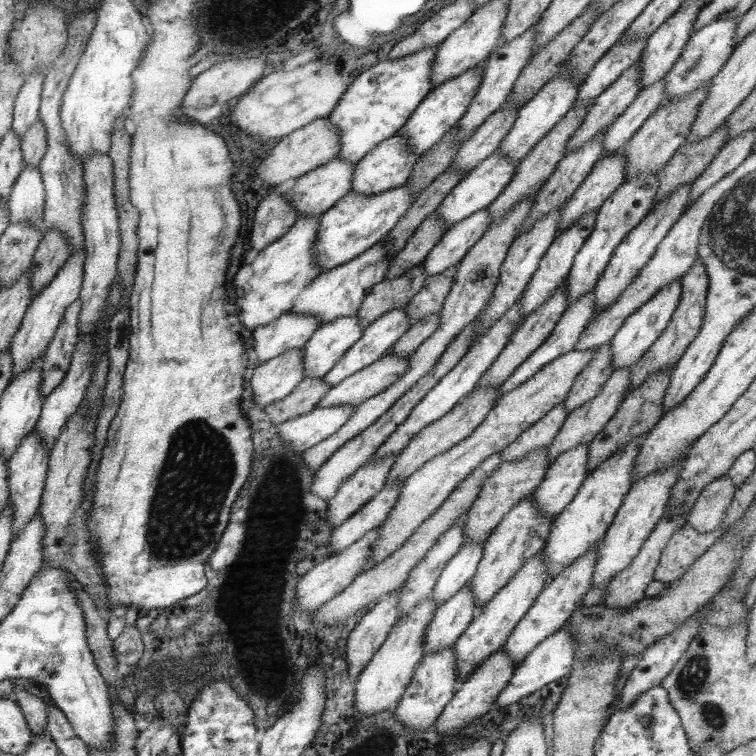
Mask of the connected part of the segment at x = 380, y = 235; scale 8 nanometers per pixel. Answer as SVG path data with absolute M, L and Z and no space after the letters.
M407 182L398 188L388 189L382 194L372 196L350 190L334 207L319 216L316 251L318 251L321 270L330 270L350 262L381 242L390 230L395 228L396 223L404 216L415 198L415 192L411 192L411 184Z

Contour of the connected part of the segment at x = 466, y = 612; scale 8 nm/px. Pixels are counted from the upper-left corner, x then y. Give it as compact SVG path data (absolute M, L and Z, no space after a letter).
M468 584L464 589L460 590L460 593L457 593L455 596L452 596L452 598L449 598L444 604L438 606L424 633L423 657L433 652L438 652L447 646L453 646L456 639L466 630L466 628L468 628L468 625L475 617L477 613L475 602L474 593L472 593L470 584Z

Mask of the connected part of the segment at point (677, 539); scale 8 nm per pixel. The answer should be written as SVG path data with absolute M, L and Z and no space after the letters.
M684 524L662 550L654 579L666 584L682 579L684 573L724 534L721 528L702 533L694 526Z

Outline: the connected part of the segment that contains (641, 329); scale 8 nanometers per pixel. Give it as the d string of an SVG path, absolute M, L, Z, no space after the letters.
M676 280L674 283L658 291L644 306L630 315L623 326L619 328L618 334L611 340L611 352L614 353L614 367L624 368L638 363L652 346L654 346L659 336L666 330L668 323L671 322L672 315L675 314L679 300L682 298L683 287Z

